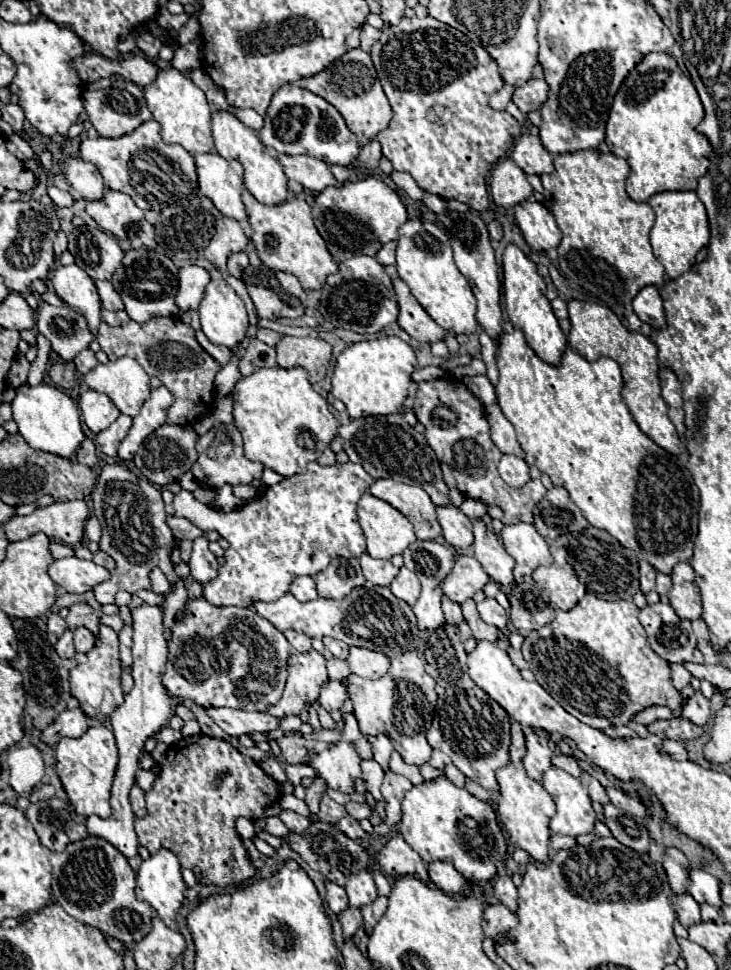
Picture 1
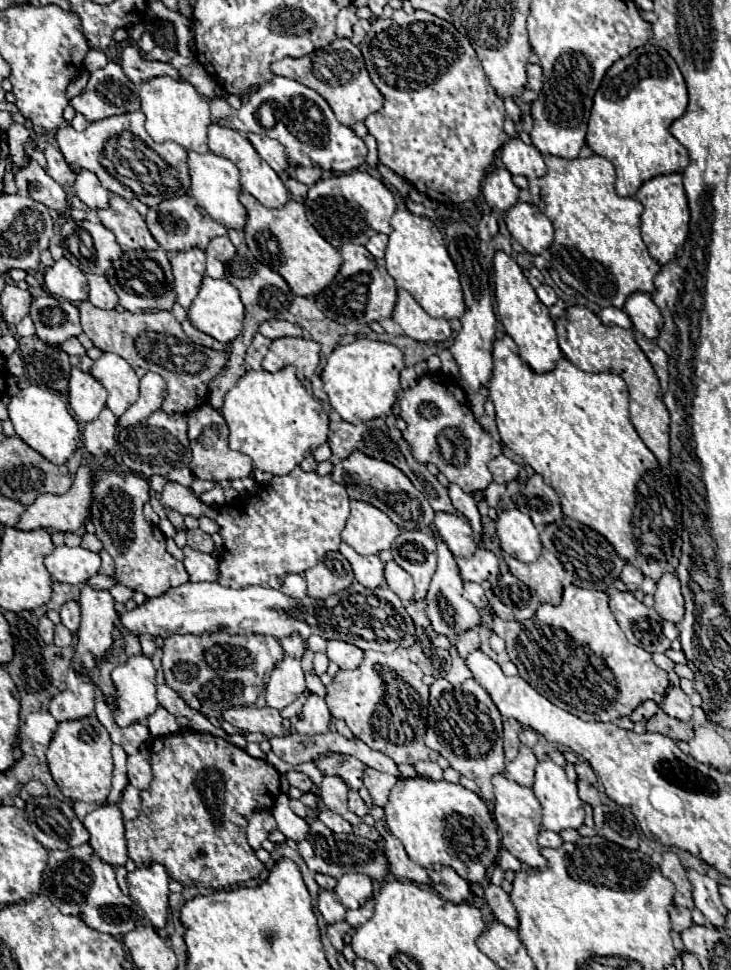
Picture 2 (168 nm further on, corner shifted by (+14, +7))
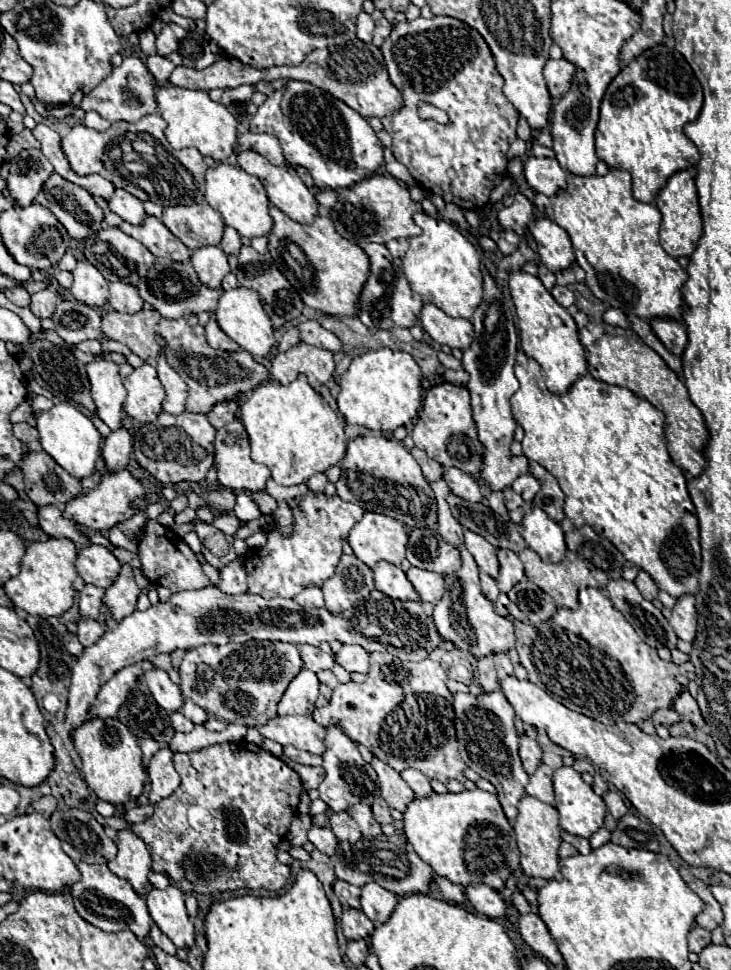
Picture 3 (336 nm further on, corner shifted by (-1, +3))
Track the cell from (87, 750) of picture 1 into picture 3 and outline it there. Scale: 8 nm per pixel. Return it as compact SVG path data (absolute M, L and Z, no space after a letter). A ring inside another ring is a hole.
M90 719L74 731L74 749L80 757L80 771L86 785L104 801L124 805L144 791L148 775L142 767L138 739L118 719Z

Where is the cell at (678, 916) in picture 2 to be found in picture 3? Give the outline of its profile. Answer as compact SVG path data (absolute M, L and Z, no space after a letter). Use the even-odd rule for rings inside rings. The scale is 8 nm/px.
M696 925L688 935L688 945L690 945L692 953L700 953L706 945L710 945L710 933Z

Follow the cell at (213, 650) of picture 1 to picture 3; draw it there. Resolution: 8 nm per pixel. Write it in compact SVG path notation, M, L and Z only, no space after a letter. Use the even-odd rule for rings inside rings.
M248 641L248 643L228 643L222 647L198 647L196 651L186 651L182 665L178 667L180 673L180 691L184 699L194 701L200 705L210 717L216 717L226 723L258 727L264 725L268 719L276 715L276 705L282 699L284 691L288 689L290 681L302 671L304 663L300 659L300 651L292 643L282 641Z

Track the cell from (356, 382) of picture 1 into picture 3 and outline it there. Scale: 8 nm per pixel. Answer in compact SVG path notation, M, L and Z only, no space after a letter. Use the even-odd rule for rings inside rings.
M378 349L352 359L348 371L340 377L340 393L336 397L338 409L346 423L360 425L372 431L392 433L398 427L412 427L418 407L422 403L422 373L412 355L404 351Z

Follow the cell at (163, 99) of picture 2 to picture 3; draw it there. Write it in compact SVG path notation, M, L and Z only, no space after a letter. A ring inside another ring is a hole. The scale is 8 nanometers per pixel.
M164 85L160 87L156 101L162 119L168 123L166 139L172 145L172 149L196 147L202 155L208 155L218 163L224 163L232 155L238 137L238 119L222 103L212 101L206 91Z

